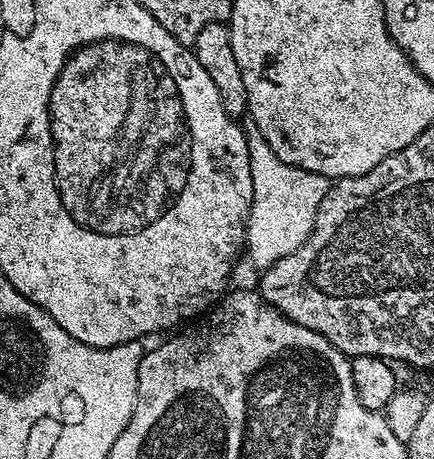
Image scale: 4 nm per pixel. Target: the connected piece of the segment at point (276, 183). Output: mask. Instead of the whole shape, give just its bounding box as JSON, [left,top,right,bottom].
[243,118,330,270]

